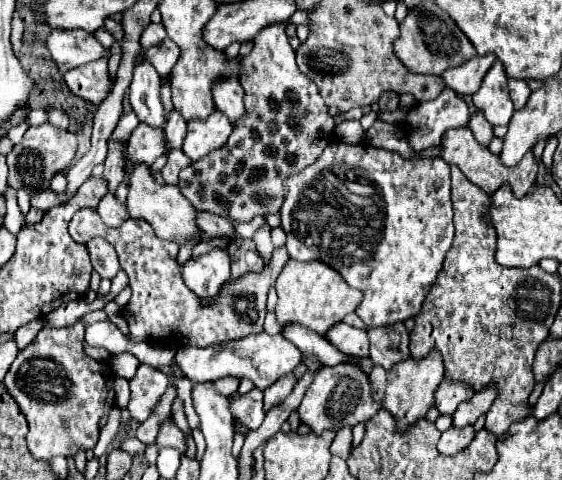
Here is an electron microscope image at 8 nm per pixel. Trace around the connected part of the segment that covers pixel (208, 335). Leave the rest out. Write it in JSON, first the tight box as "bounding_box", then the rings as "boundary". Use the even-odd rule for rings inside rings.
{"bounding_box":[69,208,287,348],"boundary":[[[82,208],[69,222],[69,232],[79,243],[86,244],[96,236],[105,238],[119,256],[121,268],[129,274],[129,288],[133,290],[131,300],[121,310],[121,316],[127,320],[129,342],[165,342],[173,344],[173,348],[185,346],[211,346],[225,344],[233,338],[247,336],[251,332],[263,330],[265,318],[265,300],[269,288],[275,284],[287,256],[285,246],[275,248],[269,264],[261,272],[247,272],[237,280],[229,280],[217,300],[209,306],[187,288],[181,276],[181,266],[177,262],[179,244],[173,240],[163,240],[155,234],[151,224],[143,218],[129,218],[119,228],[107,228],[95,210]],[[247,298],[249,306],[243,312],[237,312],[237,300]]]}

